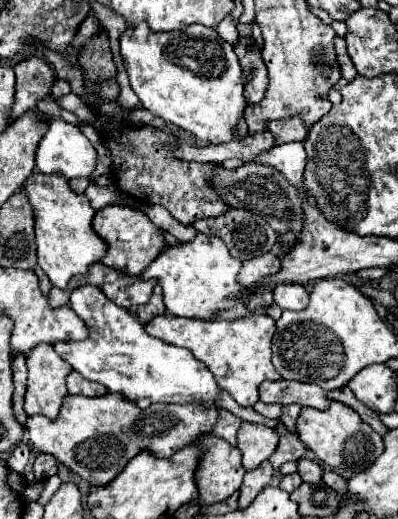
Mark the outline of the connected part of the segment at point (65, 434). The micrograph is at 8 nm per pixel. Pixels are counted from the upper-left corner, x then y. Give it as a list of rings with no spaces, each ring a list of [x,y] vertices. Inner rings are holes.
[[[105,394],[105,396],[95,396],[95,398],[85,398],[85,396],[65,396],[61,414],[55,420],[49,420],[41,414],[27,418],[27,432],[29,440],[37,450],[43,450],[47,454],[53,454],[61,464],[65,464],[71,472],[77,476],[85,478],[89,484],[109,484],[125,464],[135,458],[139,452],[147,450],[153,456],[159,458],[171,458],[177,450],[193,444],[197,436],[211,432],[213,424],[219,416],[219,410],[209,404],[151,404],[147,410],[137,408],[133,402],[127,402],[125,398],[117,394]]]

